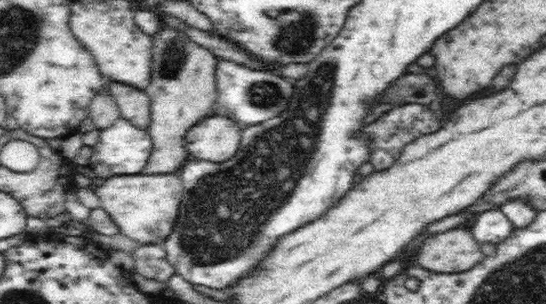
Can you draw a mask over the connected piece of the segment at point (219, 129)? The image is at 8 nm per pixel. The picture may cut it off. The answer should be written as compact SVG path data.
M208 117L188 131L186 149L194 157L209 162L230 159L240 148L241 130L230 119Z

